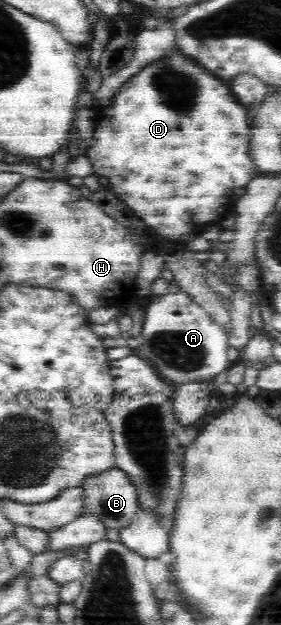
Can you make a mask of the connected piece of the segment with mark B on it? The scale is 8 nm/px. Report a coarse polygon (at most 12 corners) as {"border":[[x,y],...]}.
{"border":[[118,467],[81,484],[83,514],[105,528],[130,526],[141,509]]}

